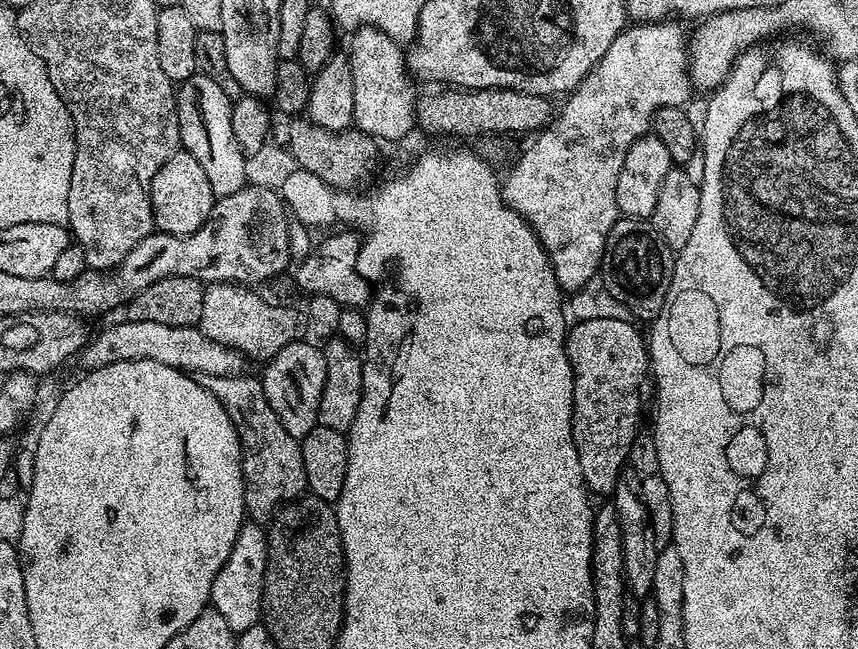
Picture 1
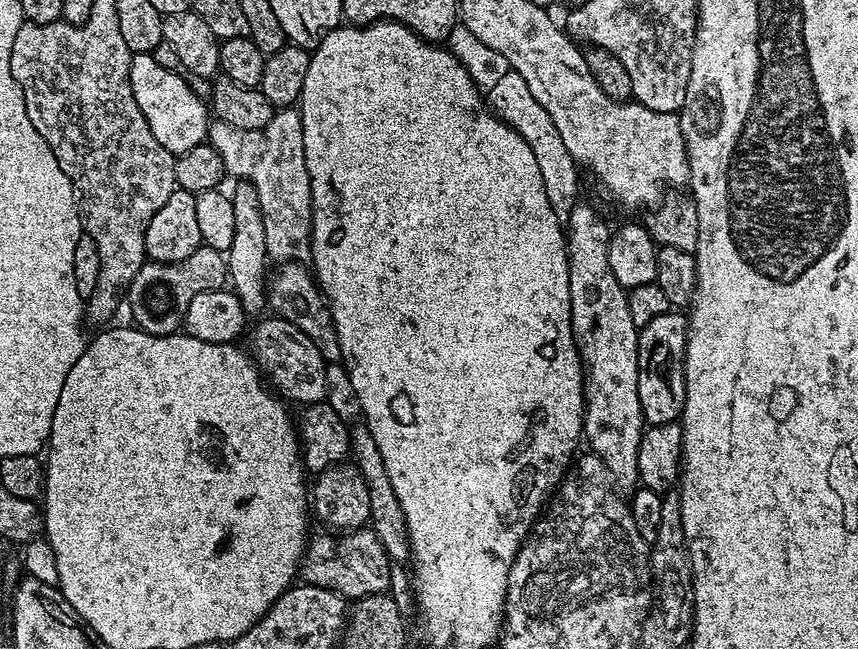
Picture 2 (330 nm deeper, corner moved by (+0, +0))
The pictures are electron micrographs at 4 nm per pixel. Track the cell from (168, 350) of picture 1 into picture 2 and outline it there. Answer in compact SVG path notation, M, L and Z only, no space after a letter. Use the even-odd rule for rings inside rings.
M282 318L271 319L262 321L252 332L250 355L256 367L285 401L297 400L300 406L321 403L326 397L328 364L322 354L318 354L318 346L314 346L314 342L306 338L306 334L298 330L298 326Z

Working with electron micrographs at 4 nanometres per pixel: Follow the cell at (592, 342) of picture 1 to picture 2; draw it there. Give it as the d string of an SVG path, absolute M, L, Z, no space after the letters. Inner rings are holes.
M670 310L666 314L658 314L658 318L654 318L654 322L646 322L646 326L640 329L640 369L638 370L638 398L644 407L644 419L648 424L661 424L662 422L677 422L684 415L684 399L686 398L686 378L684 377L684 351L688 345L688 316L680 310Z

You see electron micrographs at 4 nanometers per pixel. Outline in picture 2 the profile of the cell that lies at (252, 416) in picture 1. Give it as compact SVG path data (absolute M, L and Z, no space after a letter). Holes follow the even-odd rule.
M365 526L355 532L332 536L313 535L309 539L304 557L300 560L299 579L305 584L334 590L339 596L352 602L363 596L388 592L393 561L371 527Z

